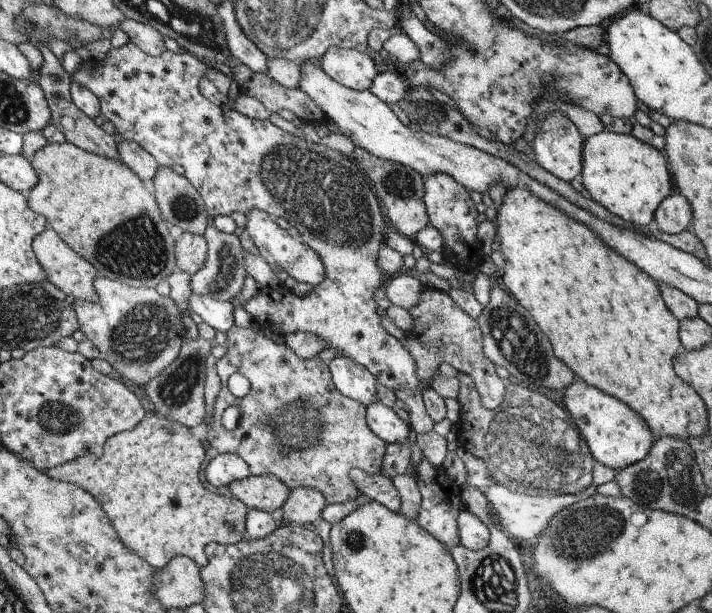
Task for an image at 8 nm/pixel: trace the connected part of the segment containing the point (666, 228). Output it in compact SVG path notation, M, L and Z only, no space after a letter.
M674 190L659 205L655 212L655 224L660 231L677 235L691 228L693 212L688 199Z

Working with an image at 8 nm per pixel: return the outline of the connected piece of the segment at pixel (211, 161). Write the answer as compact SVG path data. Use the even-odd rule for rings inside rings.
M128 43L120 49L111 48L108 58L102 62L84 63L72 75L72 80L89 88L98 97L101 113L114 124L115 131L124 140L141 144L162 167L180 164L185 170L183 175L201 194L208 215L246 214L252 209L260 209L270 216L283 216L298 229L300 238L320 255L326 278L311 292L297 296L284 287L274 290L260 287L258 294L243 305L261 329L282 336L298 331L317 334L325 340L327 348L336 348L344 357L362 364L386 388L394 391L398 388L420 389L416 361L399 340L382 327L379 306L374 298L388 276L378 264L379 251L384 245L385 224L371 180L346 151L332 148L326 142L300 139L282 132L268 119L254 120L230 106L210 102L199 91L200 79L208 67L188 51L166 50L159 57L153 57L134 43Z

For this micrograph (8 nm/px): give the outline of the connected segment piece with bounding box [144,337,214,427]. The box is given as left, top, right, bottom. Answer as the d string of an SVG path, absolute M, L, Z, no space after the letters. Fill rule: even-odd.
M184 337L181 353L176 360L144 386L148 398L155 406L155 412L187 427L198 426L203 422L206 416L206 402L204 401L206 355L213 346L211 341L203 337L196 340Z

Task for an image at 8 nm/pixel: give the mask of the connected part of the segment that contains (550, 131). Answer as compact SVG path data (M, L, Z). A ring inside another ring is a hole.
M551 111L546 114L546 120L544 120L542 128L536 130L535 139L533 140L534 160L543 169L570 183L571 180L574 180L581 173L585 138L568 117L562 116L561 111Z

